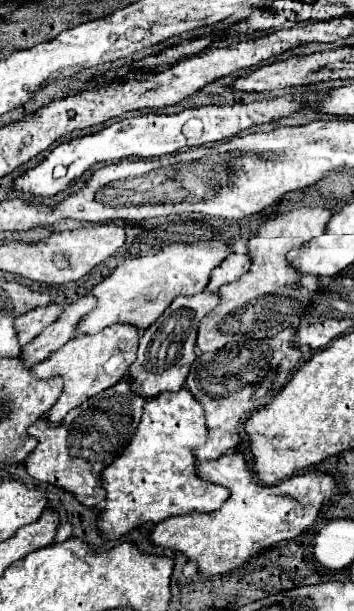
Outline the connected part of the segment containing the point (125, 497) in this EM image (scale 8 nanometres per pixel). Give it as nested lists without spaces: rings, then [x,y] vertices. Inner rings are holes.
[[[185,388],[181,392],[163,392],[157,396],[157,400],[149,400],[143,406],[143,416],[137,426],[135,436],[131,438],[129,446],[109,464],[101,470],[101,484],[107,492],[105,508],[97,516],[97,530],[105,540],[117,540],[125,534],[129,534],[133,528],[145,526],[147,522],[159,524],[165,518],[171,516],[183,516],[191,512],[209,514],[221,508],[223,500],[227,500],[229,490],[221,488],[217,484],[209,484],[195,476],[195,460],[193,460],[193,448],[205,444],[207,428],[205,428],[205,410],[201,404],[193,398],[193,394]]]

